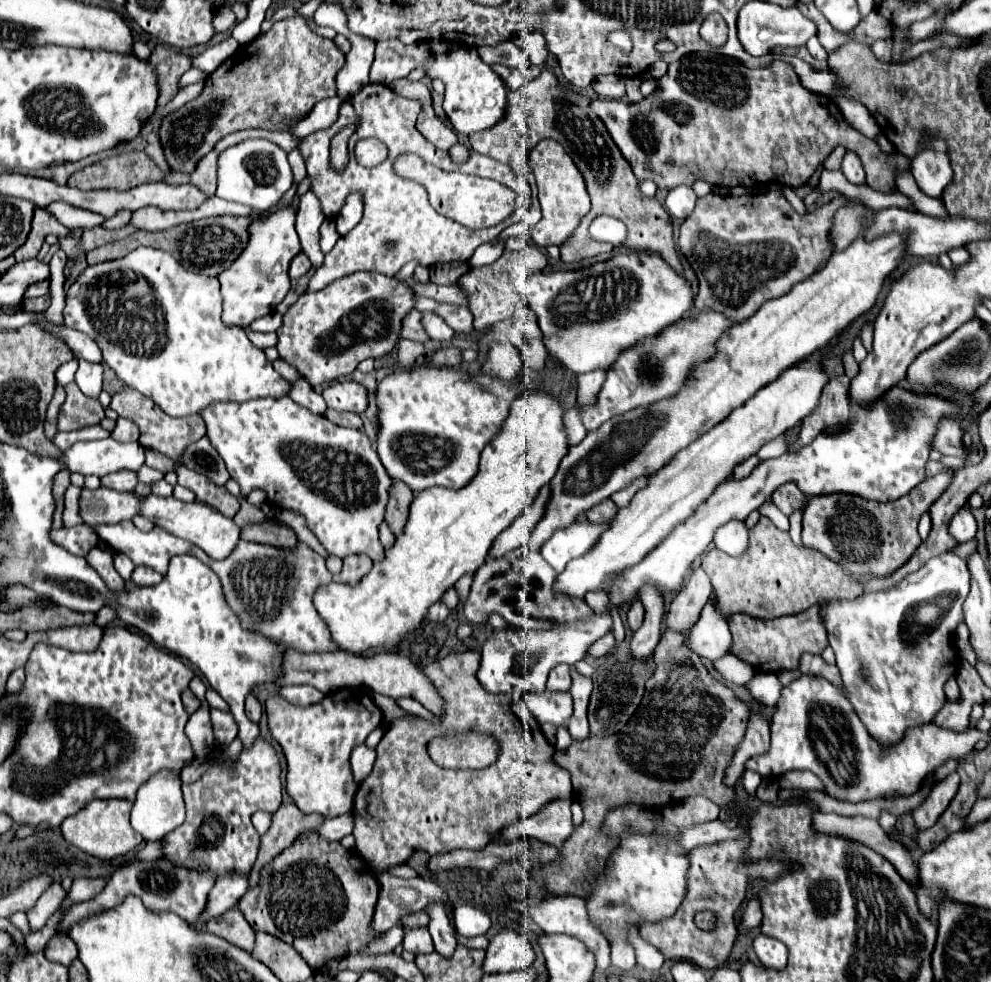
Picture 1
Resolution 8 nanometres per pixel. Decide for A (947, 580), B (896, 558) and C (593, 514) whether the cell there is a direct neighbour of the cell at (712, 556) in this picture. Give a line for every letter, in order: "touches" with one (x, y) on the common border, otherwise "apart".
A: touches (841, 598)
B: touches (833, 562)
C: apart

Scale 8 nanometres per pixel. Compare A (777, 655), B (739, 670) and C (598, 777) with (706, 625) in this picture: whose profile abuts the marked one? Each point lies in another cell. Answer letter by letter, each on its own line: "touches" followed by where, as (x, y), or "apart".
A: touches (729, 634)
B: touches (721, 657)
C: touches (688, 650)

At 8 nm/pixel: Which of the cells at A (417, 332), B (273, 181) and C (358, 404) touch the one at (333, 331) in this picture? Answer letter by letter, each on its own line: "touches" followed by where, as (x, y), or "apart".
A: touches (402, 321)
B: apart
C: touches (336, 379)

